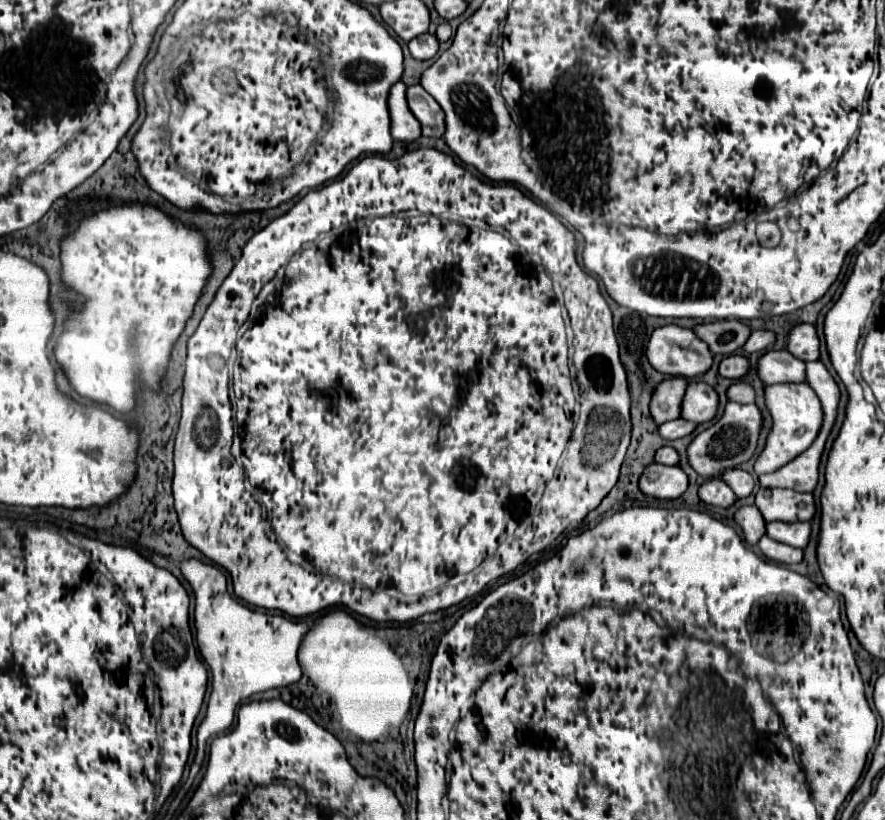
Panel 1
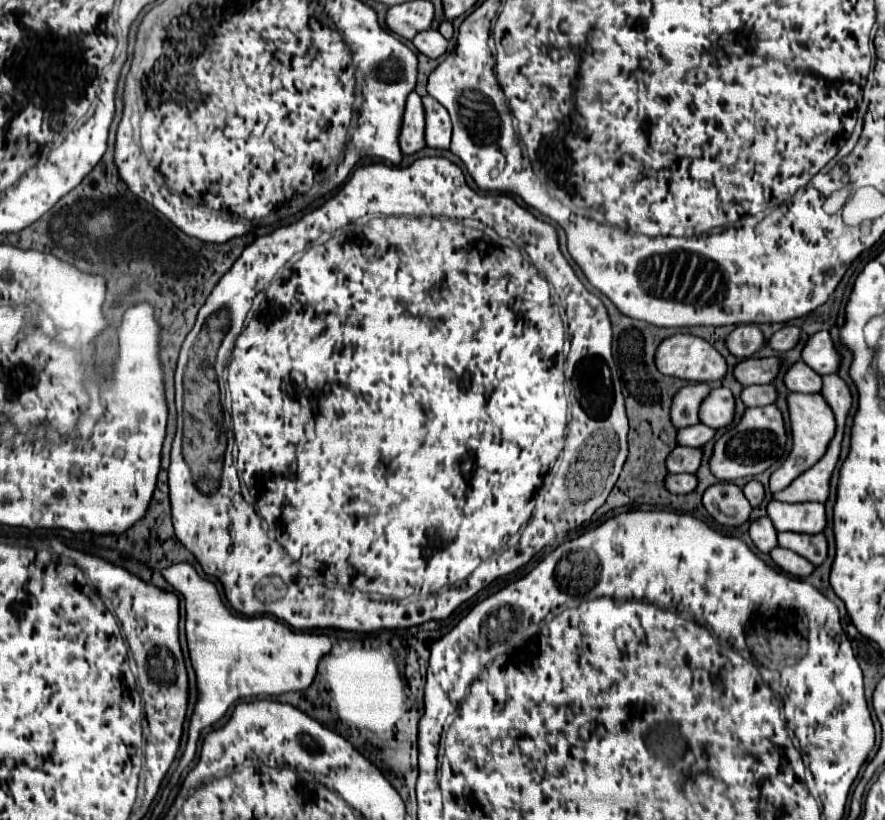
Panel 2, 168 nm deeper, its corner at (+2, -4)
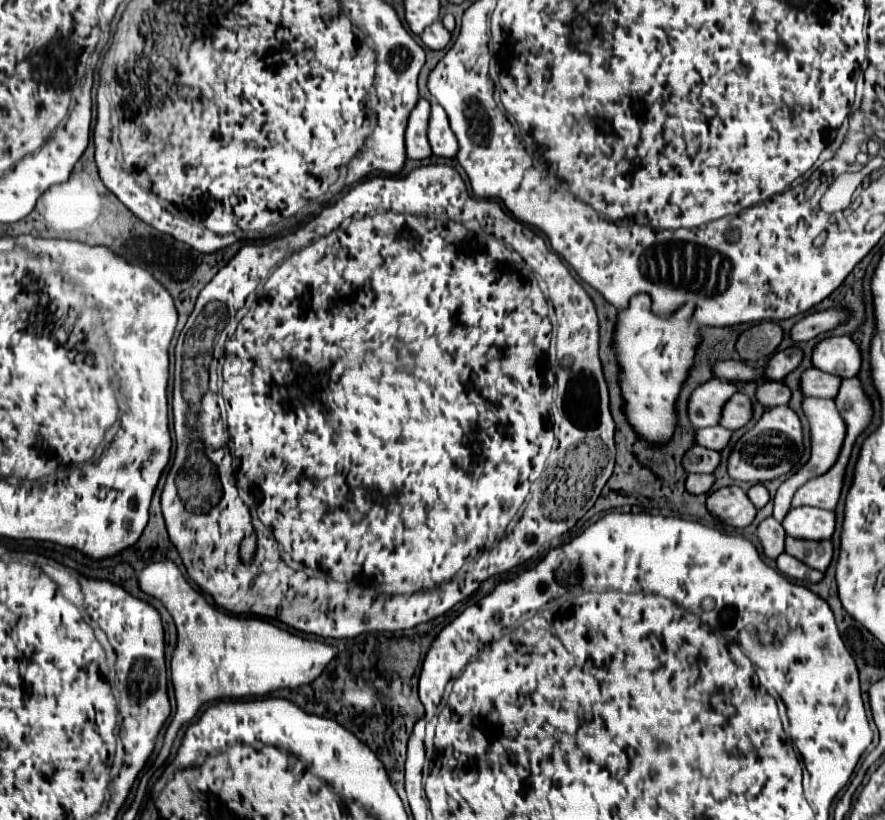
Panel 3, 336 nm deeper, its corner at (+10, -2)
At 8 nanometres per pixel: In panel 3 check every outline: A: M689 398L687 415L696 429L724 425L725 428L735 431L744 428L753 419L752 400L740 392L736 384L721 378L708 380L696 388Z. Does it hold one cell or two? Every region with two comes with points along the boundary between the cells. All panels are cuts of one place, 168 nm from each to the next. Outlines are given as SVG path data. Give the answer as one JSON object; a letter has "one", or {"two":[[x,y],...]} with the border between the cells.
{"A":{"two":[[739,391],[723,406],[720,424]]}}

